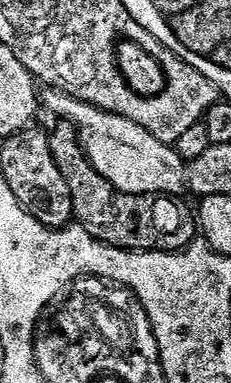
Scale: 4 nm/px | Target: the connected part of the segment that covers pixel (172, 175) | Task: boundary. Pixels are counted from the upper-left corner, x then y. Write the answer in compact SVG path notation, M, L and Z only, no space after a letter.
M45 87L42 92L42 104L49 108L61 121L73 124L78 133L84 155L118 190L126 194L146 194L147 196L171 196L180 198L186 192L186 162L170 144L158 142L150 130L142 130L138 122L122 118L74 98L60 88Z

